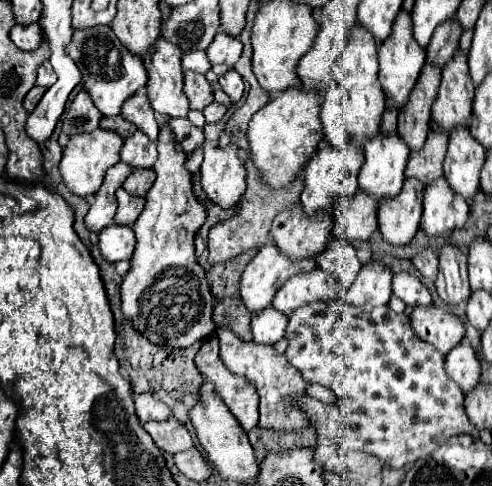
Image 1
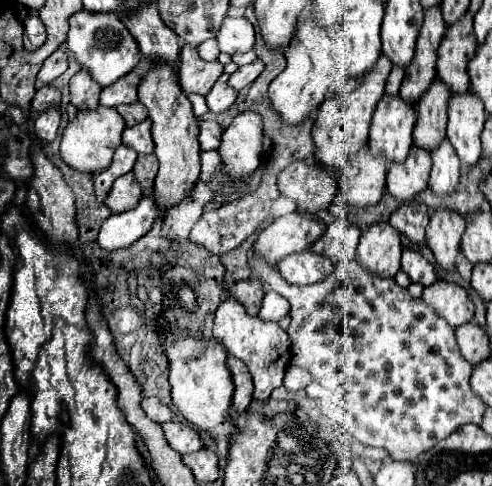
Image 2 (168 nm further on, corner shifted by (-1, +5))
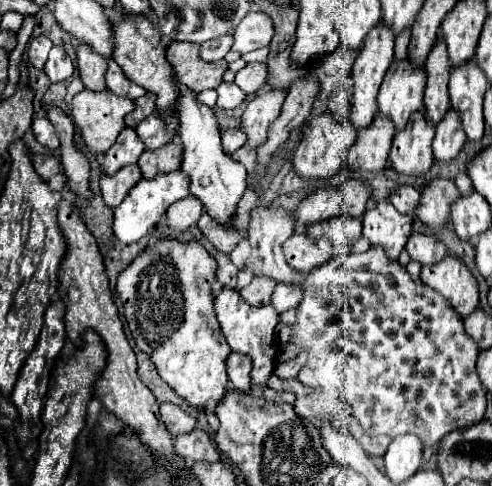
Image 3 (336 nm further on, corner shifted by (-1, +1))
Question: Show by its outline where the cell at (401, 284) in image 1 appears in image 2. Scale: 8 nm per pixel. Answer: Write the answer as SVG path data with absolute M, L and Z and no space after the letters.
M404 250L402 252L402 270L408 274L412 284L422 284L424 288L438 280L436 272L434 272L434 266L414 250Z

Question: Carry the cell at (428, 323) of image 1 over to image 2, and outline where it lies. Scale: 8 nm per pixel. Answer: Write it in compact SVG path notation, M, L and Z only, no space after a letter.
M434 282L434 286L424 288L422 300L426 306L434 306L434 310L438 310L438 314L442 314L442 318L446 318L452 328L470 322L474 316L472 300L468 298L466 290L456 284Z

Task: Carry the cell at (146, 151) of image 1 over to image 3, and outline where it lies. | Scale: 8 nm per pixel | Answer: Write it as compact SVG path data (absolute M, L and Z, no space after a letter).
M174 112L170 114L150 114L150 118L142 120L136 126L136 132L140 140L146 144L146 150L156 150L168 142L172 142L178 136L178 116Z

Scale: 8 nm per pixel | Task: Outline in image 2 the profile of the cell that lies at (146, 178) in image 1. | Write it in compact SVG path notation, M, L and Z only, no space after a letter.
M154 154L150 156L138 156L134 168L132 168L132 174L134 178L138 180L138 184L144 188L144 192L148 194L154 186L154 178L156 178L156 172L158 172L158 160Z

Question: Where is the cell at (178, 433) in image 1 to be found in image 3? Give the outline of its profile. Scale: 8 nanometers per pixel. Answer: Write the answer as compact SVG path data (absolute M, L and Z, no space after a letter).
M192 430L188 434L178 436L174 450L186 462L198 462L198 460L200 462L220 462L222 460L218 448L214 448L208 432L204 430Z

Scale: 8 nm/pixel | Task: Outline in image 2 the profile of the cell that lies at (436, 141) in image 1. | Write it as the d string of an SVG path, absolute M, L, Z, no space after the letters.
M436 78L430 90L422 94L416 114L418 122L414 128L414 146L434 152L442 140L446 138L446 122L448 122L448 100L450 92L442 82Z

